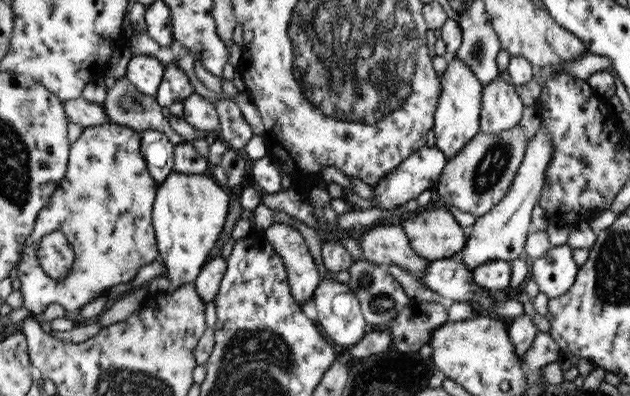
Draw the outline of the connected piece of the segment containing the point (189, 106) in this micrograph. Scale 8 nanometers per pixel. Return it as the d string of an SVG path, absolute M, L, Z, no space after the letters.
M191 93L182 104L183 113L181 117L199 131L217 131L218 115L214 106L195 93Z

